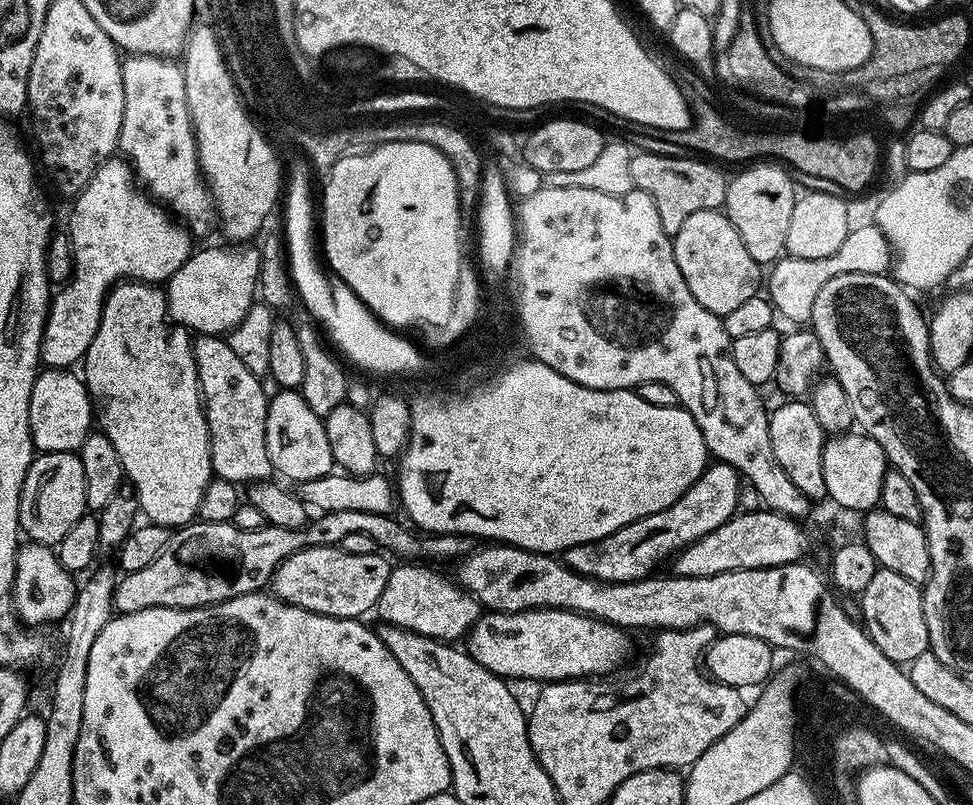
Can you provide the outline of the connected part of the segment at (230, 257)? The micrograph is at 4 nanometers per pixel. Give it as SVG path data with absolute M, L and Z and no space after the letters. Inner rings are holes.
M236 242L231 246L224 246L228 248L200 248L197 247L189 256L186 262L182 262L182 266L178 266L178 270L172 275L166 282L166 295L168 297L168 315L175 323L180 324L182 327L191 330L193 333L202 336L219 336L223 337L225 334L231 332L233 328L239 326L239 323L246 318L248 312L251 309L252 304L258 296L258 281L260 279L260 250L259 247L249 246L244 242Z

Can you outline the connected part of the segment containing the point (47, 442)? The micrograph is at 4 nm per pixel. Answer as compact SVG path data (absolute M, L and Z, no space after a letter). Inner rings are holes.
M44 368L37 371L36 381L30 390L28 425L32 435L32 446L41 452L79 453L82 442L86 442L94 428L94 409L88 386L75 371L63 368Z

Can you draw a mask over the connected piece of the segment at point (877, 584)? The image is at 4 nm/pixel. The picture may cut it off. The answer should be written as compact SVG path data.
M877 567L874 579L864 592L859 593L860 612L864 615L862 627L868 637L890 658L901 666L912 663L918 654L929 651L926 614L924 613L924 594L921 585L894 574L894 570Z

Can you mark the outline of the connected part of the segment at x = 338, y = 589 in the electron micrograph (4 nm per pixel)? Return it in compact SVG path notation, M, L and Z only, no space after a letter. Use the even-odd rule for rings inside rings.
M338 546L334 547L308 547L296 551L290 558L284 560L270 581L273 595L288 604L298 605L312 613L323 616L342 617L344 619L357 619L362 614L371 613L377 604L378 598L386 588L387 579L393 570L393 565L386 560L383 553L371 552L370 554L346 554Z

